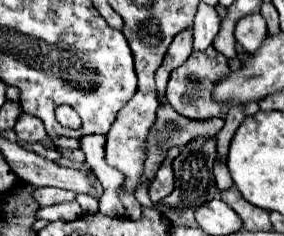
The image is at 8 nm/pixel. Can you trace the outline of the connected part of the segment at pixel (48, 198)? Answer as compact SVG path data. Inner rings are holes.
M37 187L33 197L37 199L37 203L41 207L57 205L57 203L65 203L65 201L75 201L73 191L65 191L65 189L57 189L57 187Z

